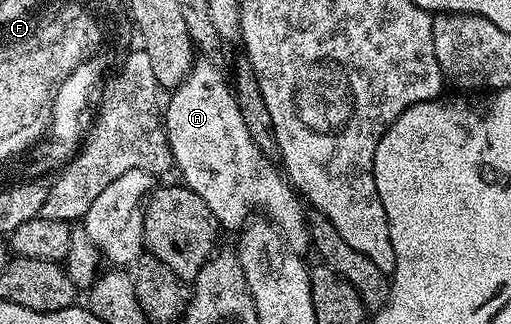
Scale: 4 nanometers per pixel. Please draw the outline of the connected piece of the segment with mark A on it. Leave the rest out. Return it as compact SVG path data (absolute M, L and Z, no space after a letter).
M205 56L194 61L189 75L168 95L169 107L166 105L163 110L165 138L173 153L176 173L181 173L180 181L211 208L218 227L240 231L250 221L253 206L258 206L265 210L261 211L264 217L281 231L290 250L308 251L309 223L298 191L279 170L277 175L273 167L276 165L259 152L251 132L247 132L247 124L243 124L243 116L239 116L236 93L229 82L225 83L216 64L209 61L213 60Z

